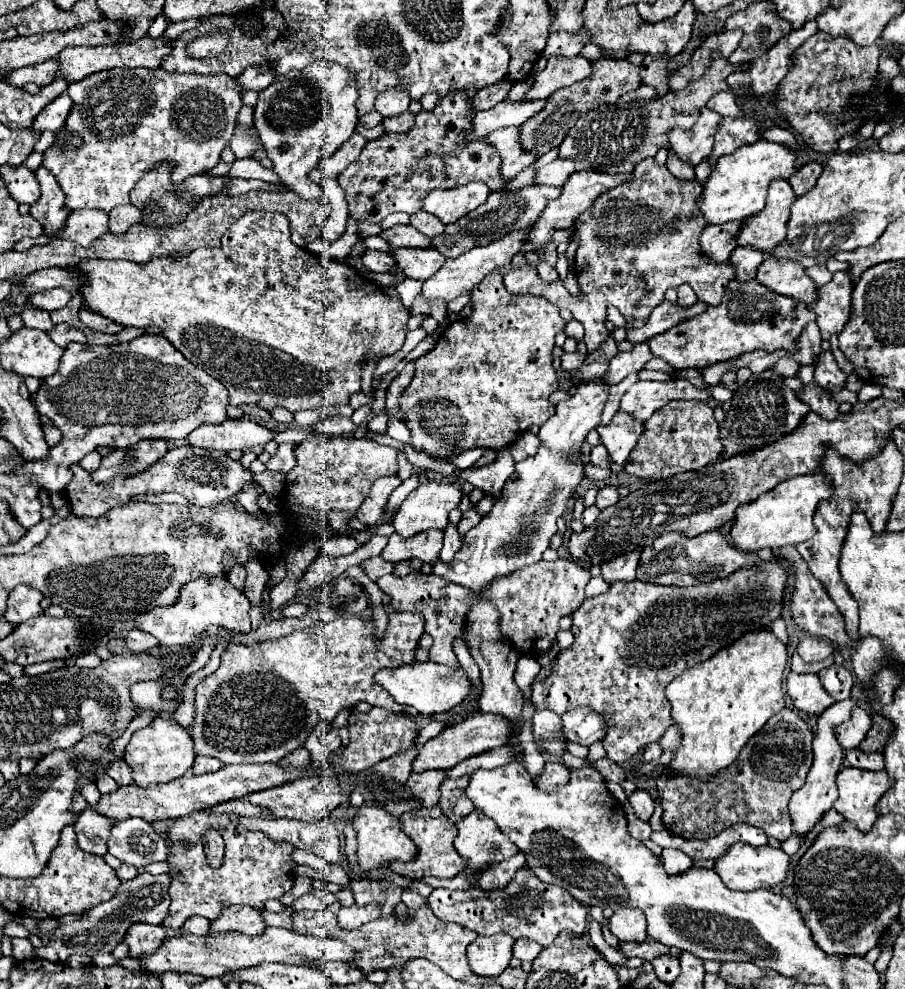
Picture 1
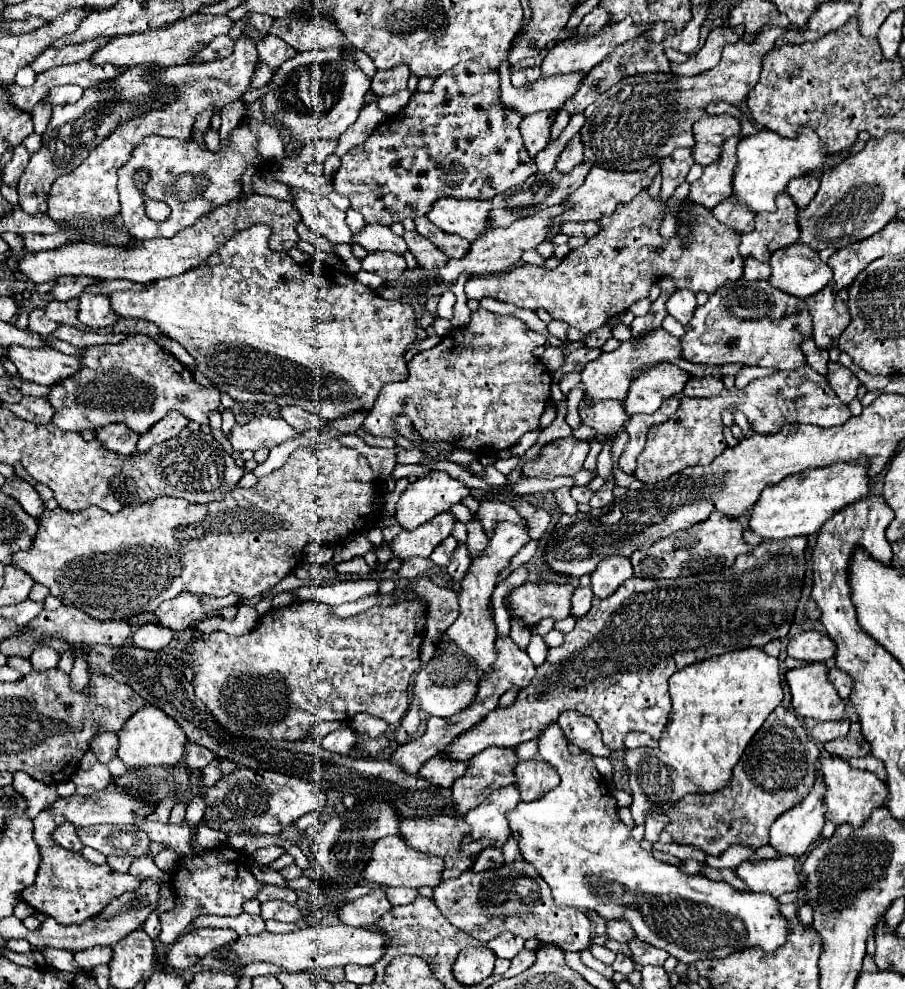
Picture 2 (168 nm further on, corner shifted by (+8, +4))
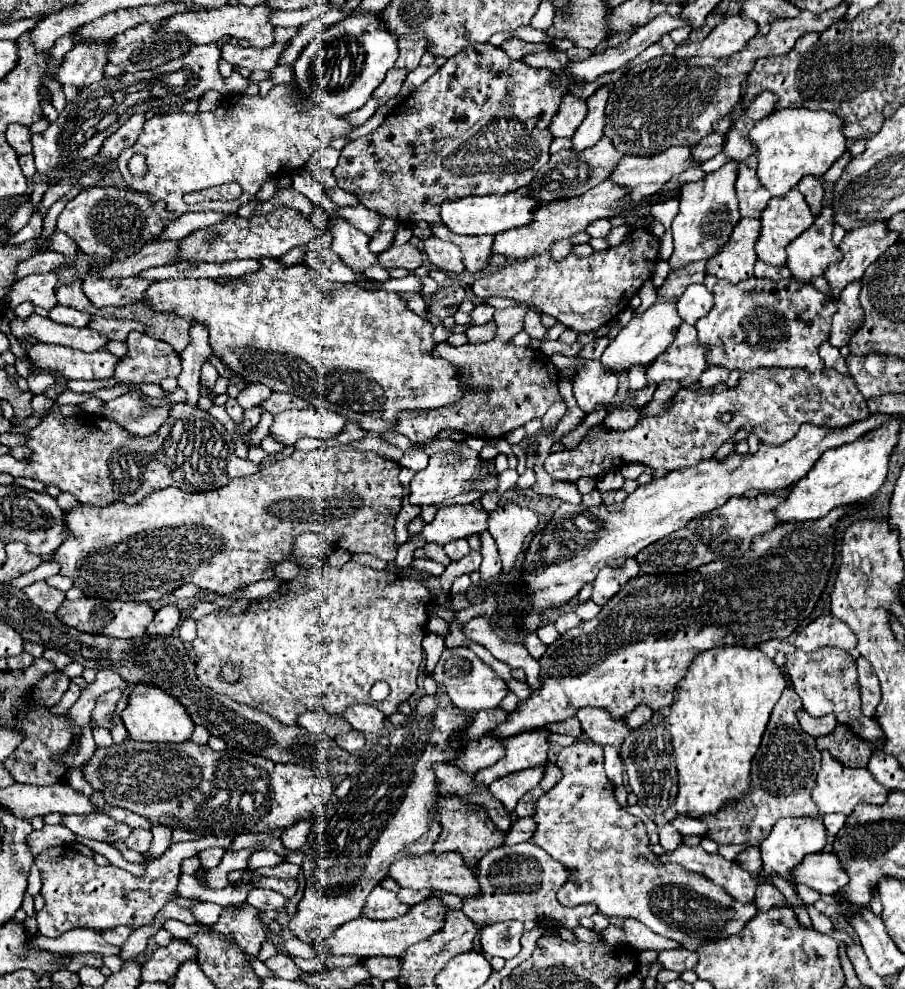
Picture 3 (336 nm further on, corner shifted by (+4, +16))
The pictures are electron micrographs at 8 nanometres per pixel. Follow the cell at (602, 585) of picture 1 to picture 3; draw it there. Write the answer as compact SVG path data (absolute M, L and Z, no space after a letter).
M586 600L586 602L578 602L574 606L574 612L576 616L580 616L580 620L592 620L600 612L600 606L596 606L592 600Z

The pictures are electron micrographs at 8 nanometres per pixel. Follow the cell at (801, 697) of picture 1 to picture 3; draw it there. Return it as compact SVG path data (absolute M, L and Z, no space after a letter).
M822 648L814 652L802 652L796 650L794 654L786 656L786 670L792 678L792 686L796 694L802 698L804 710L810 712L810 716L826 716L834 714L838 722L848 724L852 730L860 732L864 740L868 740L874 748L878 748L878 740L882 740L880 726L876 724L876 718L866 718L862 714L862 700L860 700L860 688L856 680L856 662L854 658L840 648Z

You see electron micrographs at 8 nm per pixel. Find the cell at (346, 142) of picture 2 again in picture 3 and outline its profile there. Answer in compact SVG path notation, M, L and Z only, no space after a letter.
M392 68L392 70L386 74L386 78L382 80L382 84L374 90L374 98L378 100L378 104L386 106L388 100L396 98L398 92L400 92L400 86L402 86L402 82L404 82L404 78L406 78L406 72L404 72L404 70Z

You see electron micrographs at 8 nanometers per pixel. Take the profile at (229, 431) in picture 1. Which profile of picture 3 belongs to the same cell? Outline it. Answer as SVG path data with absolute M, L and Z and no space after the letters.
M310 406L304 410L286 410L276 414L274 424L270 426L270 436L284 446L292 446L304 436L330 440L344 428L344 424L346 418L342 414Z

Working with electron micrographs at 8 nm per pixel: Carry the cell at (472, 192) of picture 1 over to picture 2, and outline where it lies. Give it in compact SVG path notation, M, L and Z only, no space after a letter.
M438 200L428 214L428 220L448 234L456 234L468 242L474 242L490 230L490 210L488 202L478 200Z

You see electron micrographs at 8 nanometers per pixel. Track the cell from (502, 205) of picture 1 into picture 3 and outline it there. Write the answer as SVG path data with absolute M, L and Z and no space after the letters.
M608 138L598 140L594 146L582 150L582 152L562 150L562 152L550 154L548 164L542 166L542 178L536 176L526 186L526 192L532 192L536 196L536 200L540 200L540 202L552 202L552 200L562 200L562 198L570 198L570 196L580 196L582 192L604 182L620 158L622 158L622 154L616 152L616 148L612 146L612 142Z

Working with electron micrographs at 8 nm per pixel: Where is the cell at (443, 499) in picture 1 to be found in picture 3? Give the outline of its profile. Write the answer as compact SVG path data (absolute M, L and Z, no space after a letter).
M466 444L460 446L458 454L456 452L438 452L430 456L430 462L424 470L416 472L416 476L410 482L410 504L414 506L430 506L430 504L440 504L446 498L454 498L462 492L468 490L482 490L482 492L492 492L496 488L496 476L492 476L486 468L486 462L480 460L478 452L470 450Z

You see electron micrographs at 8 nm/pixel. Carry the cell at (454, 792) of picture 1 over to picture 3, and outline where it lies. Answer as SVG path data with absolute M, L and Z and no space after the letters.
M532 730L532 732L522 732L518 736L504 738L502 746L506 748L506 756L496 764L476 772L474 784L488 786L502 776L508 776L512 772L520 772L526 768L542 766L548 760L546 730Z

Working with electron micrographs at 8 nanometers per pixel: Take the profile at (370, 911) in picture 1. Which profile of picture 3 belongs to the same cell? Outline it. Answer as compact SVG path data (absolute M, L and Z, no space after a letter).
M380 886L380 888L374 888L372 894L368 896L362 916L372 918L372 920L390 920L406 912L408 912L408 904L402 904L396 892Z

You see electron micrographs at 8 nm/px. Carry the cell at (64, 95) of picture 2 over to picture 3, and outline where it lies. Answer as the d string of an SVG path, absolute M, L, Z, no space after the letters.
M108 42L74 44L74 48L64 56L64 64L58 70L58 82L78 88L100 82L100 78L104 76L102 72L106 66L108 46Z

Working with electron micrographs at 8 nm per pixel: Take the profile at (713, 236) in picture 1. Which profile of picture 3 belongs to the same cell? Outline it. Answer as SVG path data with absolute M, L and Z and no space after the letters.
M754 155L738 164L735 190L740 204L740 216L758 218L772 198L772 194L758 182L757 165L758 159Z

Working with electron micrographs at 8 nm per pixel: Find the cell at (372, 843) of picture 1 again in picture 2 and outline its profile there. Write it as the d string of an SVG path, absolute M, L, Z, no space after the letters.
M386 836L376 844L372 850L372 860L364 868L364 878L368 882L376 882L380 886L404 886L404 888L436 888L442 882L442 870L444 870L444 860L438 856L424 856L422 852L416 852L410 848L404 840L396 836Z

